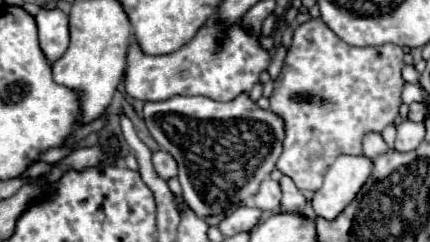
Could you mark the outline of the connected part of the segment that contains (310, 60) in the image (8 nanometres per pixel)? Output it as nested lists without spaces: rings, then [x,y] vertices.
[[[321,18],[307,20],[295,28],[281,74],[277,76],[275,90],[269,98],[271,110],[285,120],[285,142],[277,168],[293,178],[299,190],[319,190],[327,168],[339,154],[361,154],[361,138],[365,132],[383,132],[383,128],[393,124],[399,114],[401,90],[405,84],[401,78],[403,66],[403,50],[395,44],[367,48],[349,46]]]

